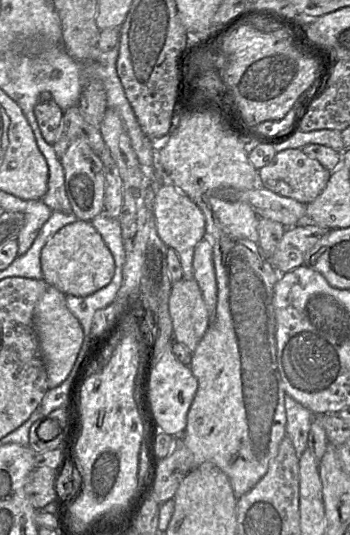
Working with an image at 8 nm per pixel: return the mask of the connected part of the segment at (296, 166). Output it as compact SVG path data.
M289 148L277 152L272 161L258 170L262 187L304 204L313 202L326 187L331 171L320 162L308 157L300 148Z

